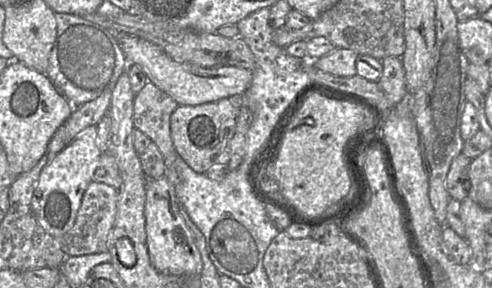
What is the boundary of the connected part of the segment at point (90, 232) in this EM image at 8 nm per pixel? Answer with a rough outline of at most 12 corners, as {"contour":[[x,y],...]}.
{"contour":[[85,190],[73,227],[60,239],[68,256],[107,252],[119,191]]}

